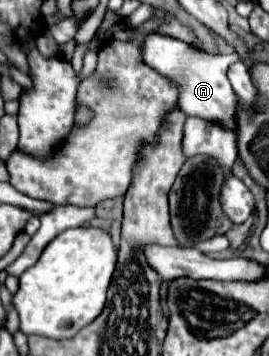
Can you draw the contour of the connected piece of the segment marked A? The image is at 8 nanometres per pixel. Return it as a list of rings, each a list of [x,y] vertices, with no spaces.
[[[150,34],[144,44],[144,62],[158,70],[160,74],[168,76],[180,86],[180,110],[186,116],[196,116],[206,122],[214,122],[226,130],[236,132],[236,94],[226,78],[226,70],[232,62],[238,60],[238,54],[216,56],[210,52],[202,52],[196,48],[188,48],[184,42]]]

